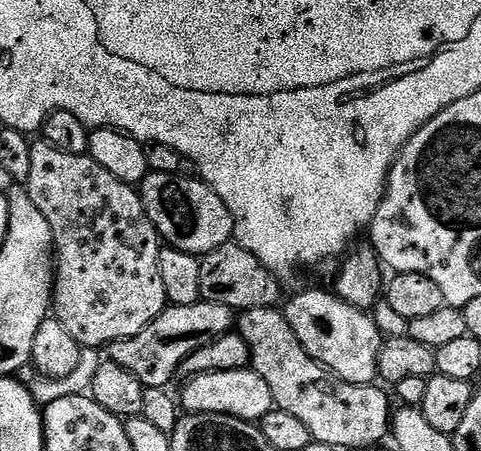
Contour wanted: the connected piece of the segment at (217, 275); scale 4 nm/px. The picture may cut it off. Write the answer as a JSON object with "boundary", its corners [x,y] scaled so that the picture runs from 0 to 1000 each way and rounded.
{"boundary":[[[482,532],[443,559],[420,565],[418,572],[418,663],[443,674],[459,674],[484,692],[578,681],[582,619],[572,614],[526,559],[501,550],[497,539]]]}

